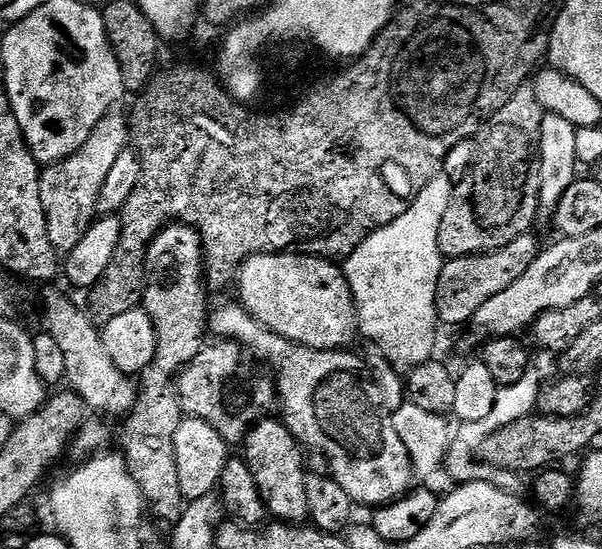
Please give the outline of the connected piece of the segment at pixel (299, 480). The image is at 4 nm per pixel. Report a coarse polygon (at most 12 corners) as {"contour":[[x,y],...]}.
{"contour":[[278,417],[246,434],[245,461],[267,512],[310,517],[303,448]]}

